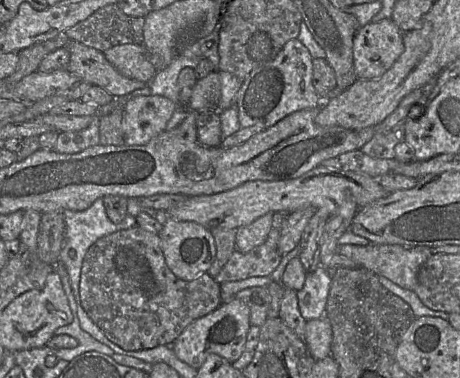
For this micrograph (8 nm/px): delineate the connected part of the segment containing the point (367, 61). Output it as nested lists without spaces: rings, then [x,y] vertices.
[[[391,18],[360,27],[353,40],[357,80],[381,77],[404,51],[403,33]]]

